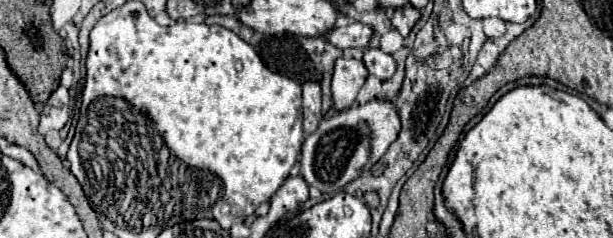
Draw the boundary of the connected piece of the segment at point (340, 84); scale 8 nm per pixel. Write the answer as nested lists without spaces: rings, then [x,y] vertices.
[[[337,59],[335,61],[335,73],[331,81],[333,91],[333,107],[335,109],[347,109],[357,101],[357,91],[365,83],[369,71],[361,59]]]

